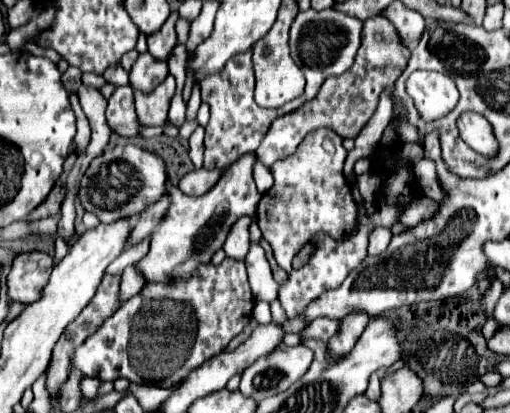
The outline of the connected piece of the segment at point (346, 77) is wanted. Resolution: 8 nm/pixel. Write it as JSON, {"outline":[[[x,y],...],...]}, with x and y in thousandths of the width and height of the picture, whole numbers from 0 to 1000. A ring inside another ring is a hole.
{"outline":[[[727,41],[724,51],[716,51],[712,85],[708,85],[708,114],[700,123],[700,138],[688,167],[673,182],[641,186],[637,206],[629,206],[614,245],[602,245],[598,254],[590,254],[590,264],[578,264],[563,274],[559,283],[543,283],[535,293],[527,322],[520,327],[520,337],[512,341],[504,361],[504,380],[512,385],[512,395],[520,404],[531,404],[539,390],[567,380],[571,370],[578,370],[582,351],[598,337],[598,327],[614,312],[641,308],[641,312],[653,312],[673,337],[696,337],[704,317],[712,312],[712,303],[731,278],[743,249],[743,230],[755,215],[771,220],[771,206],[778,186],[790,177],[798,148],[802,148],[802,114],[794,114],[778,70],[759,46]],[[739,75],[747,75],[751,85],[747,99],[735,94]]]}

